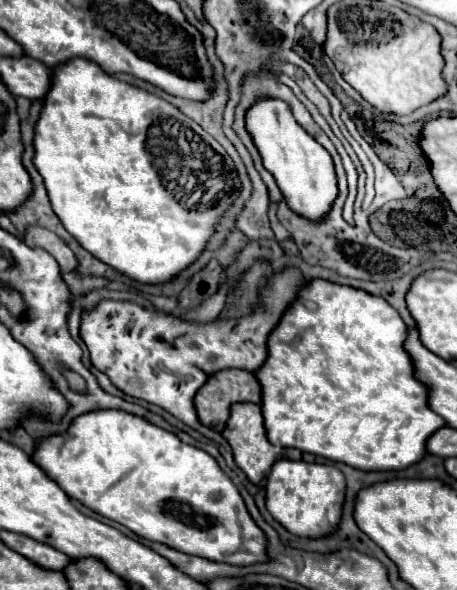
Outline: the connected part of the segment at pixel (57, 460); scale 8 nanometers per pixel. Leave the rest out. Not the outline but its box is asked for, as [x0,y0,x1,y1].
[32,411,270,567]

